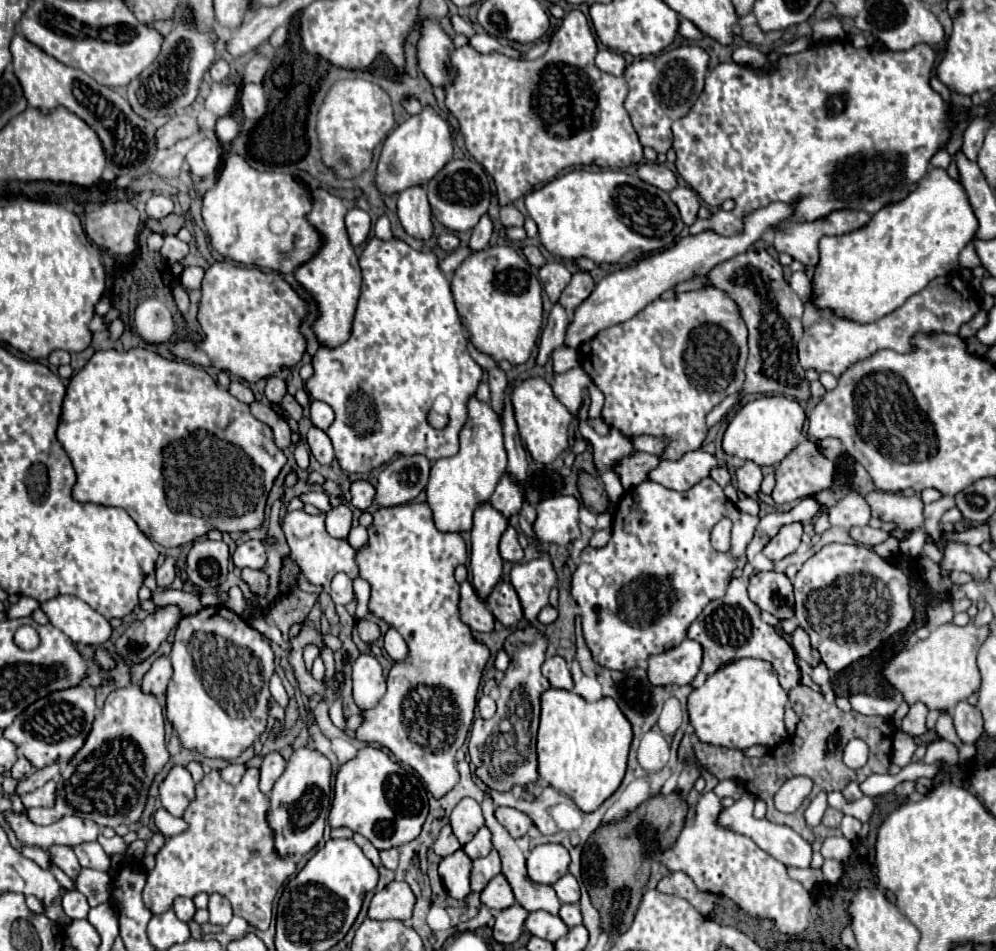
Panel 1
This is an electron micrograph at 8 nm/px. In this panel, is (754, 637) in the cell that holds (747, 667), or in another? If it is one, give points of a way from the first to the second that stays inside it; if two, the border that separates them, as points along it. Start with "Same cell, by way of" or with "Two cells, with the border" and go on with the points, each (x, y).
Two cells, with the border (709, 675), (715, 674), (720, 668), (736, 660), (757, 658), (765, 660), (769, 662), (769, 665), (773, 666), (782, 687)

